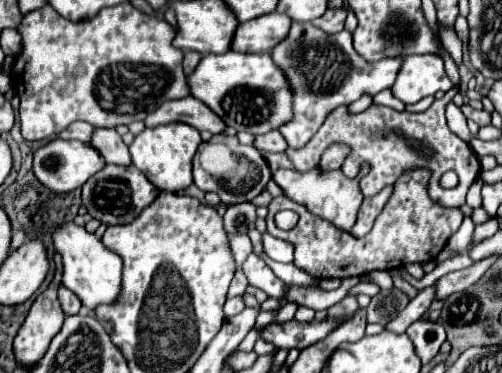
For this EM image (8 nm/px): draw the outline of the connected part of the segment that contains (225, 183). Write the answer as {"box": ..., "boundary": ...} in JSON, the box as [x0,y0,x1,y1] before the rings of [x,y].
{"box":[193,135,271,205],"boundary":[[[213,135],[209,143],[223,143],[227,145],[239,159],[239,169],[235,173],[235,177],[231,179],[219,179],[219,177],[213,177],[209,173],[205,173],[201,167],[199,167],[199,159],[195,155],[193,159],[193,179],[195,179],[195,185],[201,189],[201,191],[215,191],[219,195],[219,199],[225,203],[225,205],[235,205],[235,203],[243,203],[243,201],[251,201],[253,197],[257,197],[265,185],[269,183],[271,179],[271,169],[267,165],[267,161],[263,159],[263,155],[255,149],[255,147],[245,147],[237,141],[237,137],[229,137],[229,135]]]}

